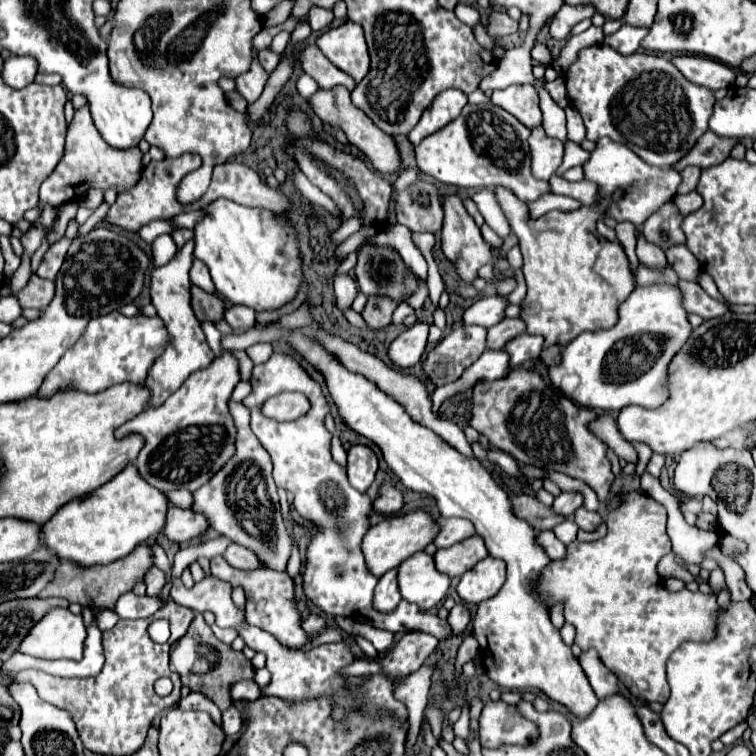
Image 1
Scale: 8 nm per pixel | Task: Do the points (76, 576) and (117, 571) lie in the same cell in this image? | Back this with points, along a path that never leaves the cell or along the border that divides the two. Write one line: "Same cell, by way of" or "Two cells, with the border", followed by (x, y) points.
Same cell, by way of (97, 575)

